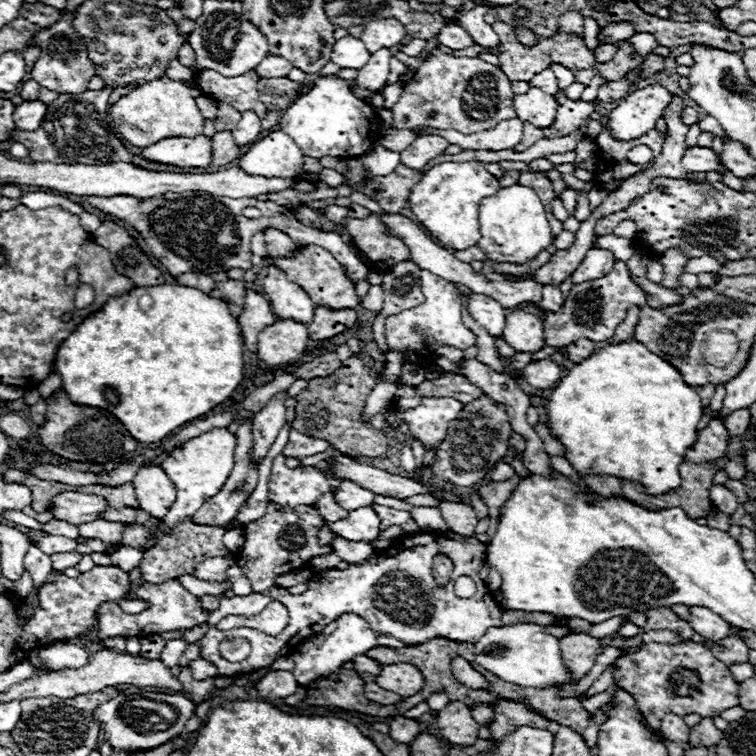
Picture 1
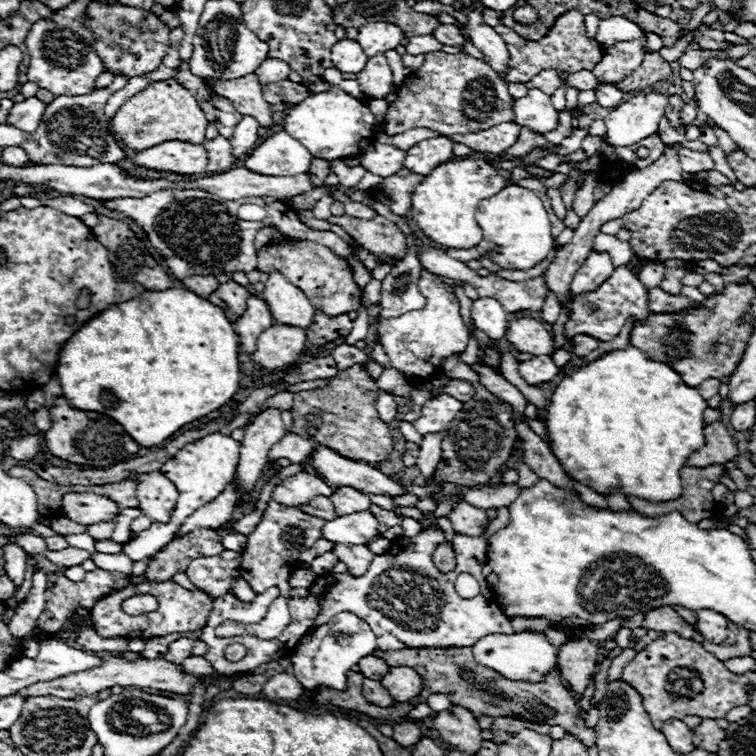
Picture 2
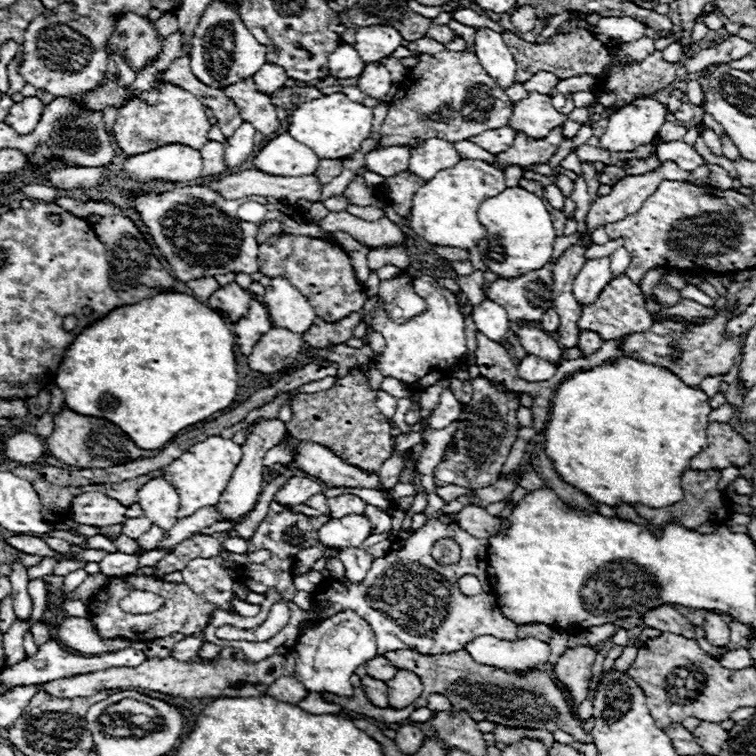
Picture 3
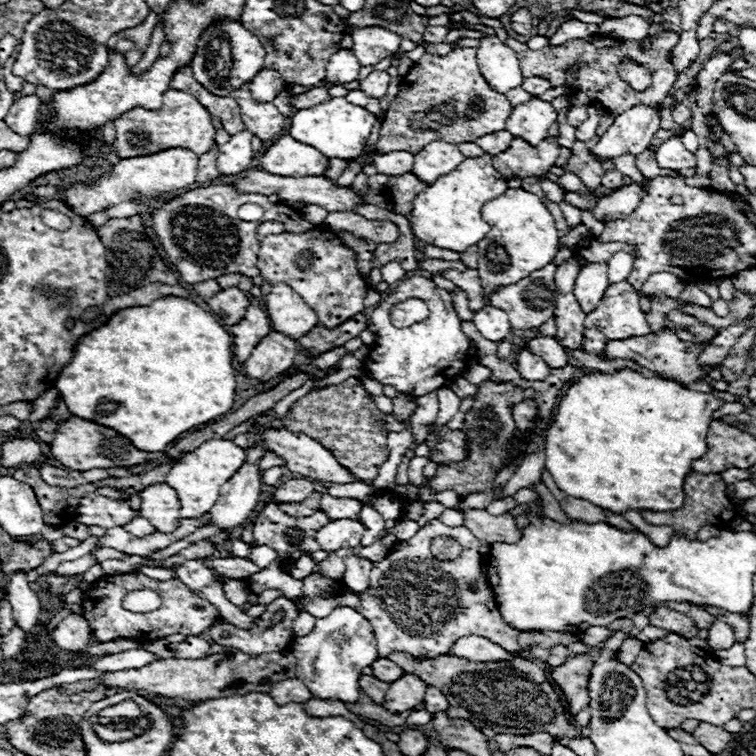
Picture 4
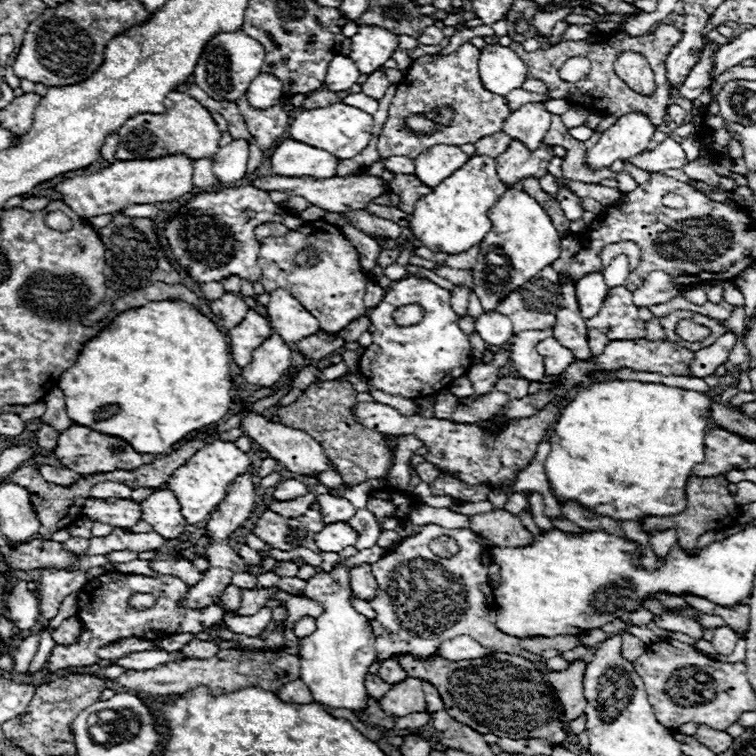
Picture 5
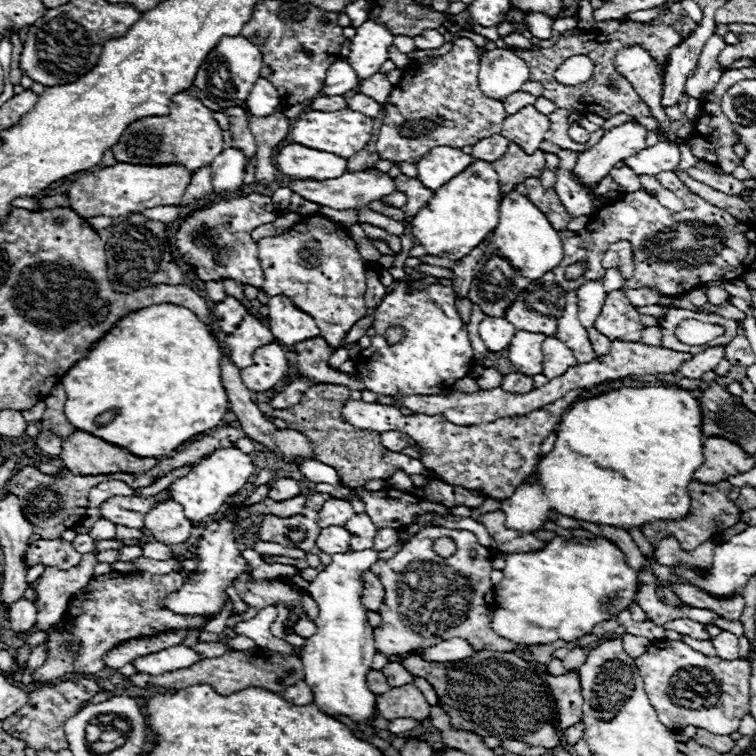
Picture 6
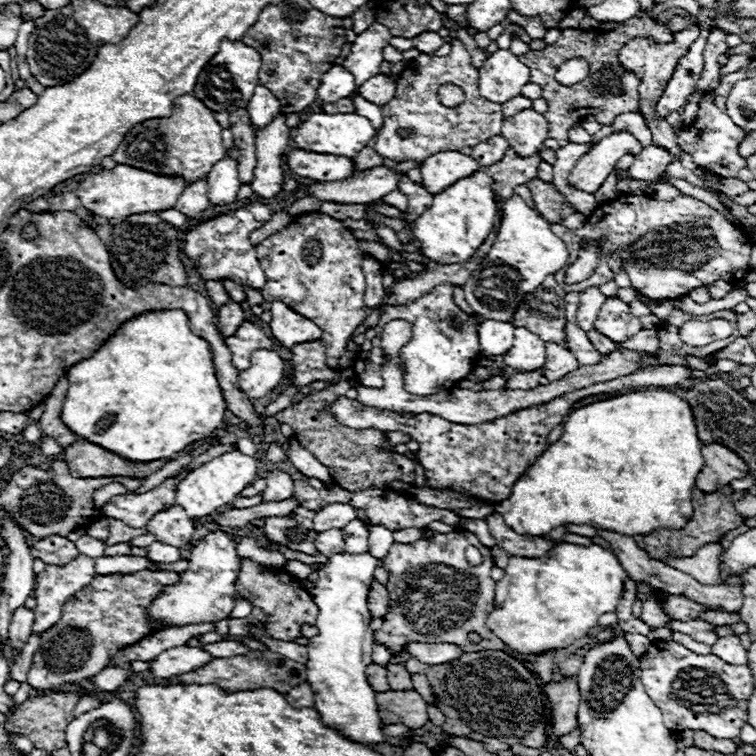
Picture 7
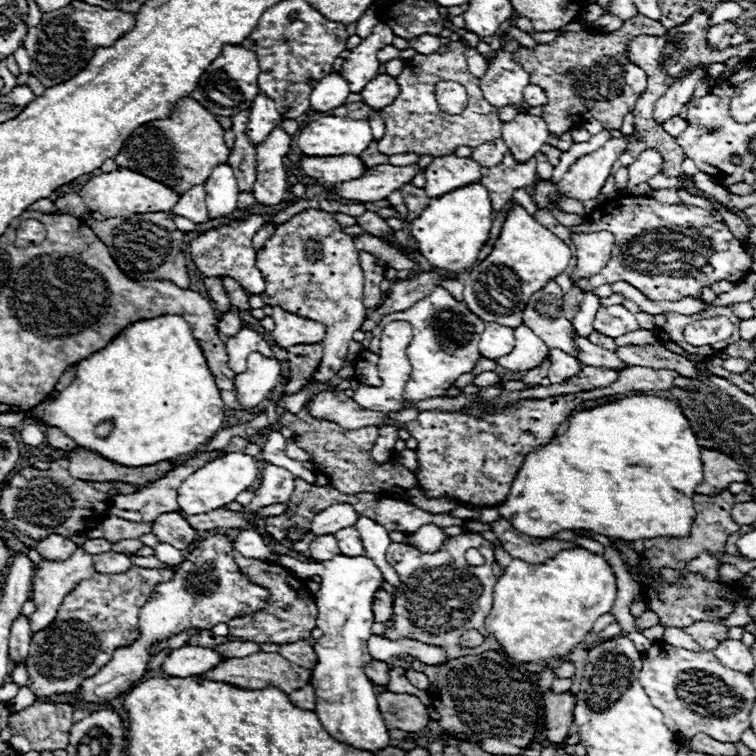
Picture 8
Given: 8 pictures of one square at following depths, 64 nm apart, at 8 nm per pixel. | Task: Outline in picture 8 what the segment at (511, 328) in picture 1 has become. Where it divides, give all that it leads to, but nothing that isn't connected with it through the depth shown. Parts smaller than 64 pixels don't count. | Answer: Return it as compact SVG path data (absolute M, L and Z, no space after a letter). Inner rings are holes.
M550 348L548 356L550 356L548 380L554 382L554 384L568 378L568 376L574 376L582 368L582 364L574 356L570 356L570 354L566 354L566 352L558 350L558 348Z

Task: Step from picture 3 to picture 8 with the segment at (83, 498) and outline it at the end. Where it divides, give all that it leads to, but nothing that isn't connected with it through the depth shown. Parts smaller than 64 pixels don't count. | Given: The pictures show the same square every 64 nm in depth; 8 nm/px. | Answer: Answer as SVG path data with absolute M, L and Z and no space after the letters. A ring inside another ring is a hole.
M204 452L198 458L192 458L186 466L180 466L172 470L168 476L160 478L158 482L150 484L144 490L138 490L134 494L118 494L110 500L108 514L114 514L118 518L130 520L130 522L152 522L156 516L164 512L178 510L178 486L186 480L188 474L196 472L196 468L202 468L208 460L218 458L220 454Z

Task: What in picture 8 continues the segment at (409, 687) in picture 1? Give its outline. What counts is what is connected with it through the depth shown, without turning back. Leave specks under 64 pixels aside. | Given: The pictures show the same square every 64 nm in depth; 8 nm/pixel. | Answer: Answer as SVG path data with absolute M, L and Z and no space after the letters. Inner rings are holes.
M382 692L378 694L378 708L388 728L418 732L428 724L428 712L418 696Z

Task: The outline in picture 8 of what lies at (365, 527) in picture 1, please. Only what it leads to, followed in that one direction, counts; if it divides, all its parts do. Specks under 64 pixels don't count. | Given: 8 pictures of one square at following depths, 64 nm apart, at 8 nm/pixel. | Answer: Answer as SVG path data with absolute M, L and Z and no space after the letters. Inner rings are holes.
M334 534L318 536L310 544L310 556L316 558L316 560L330 560L336 554L340 554L340 548L338 548L338 542L336 542L336 536Z

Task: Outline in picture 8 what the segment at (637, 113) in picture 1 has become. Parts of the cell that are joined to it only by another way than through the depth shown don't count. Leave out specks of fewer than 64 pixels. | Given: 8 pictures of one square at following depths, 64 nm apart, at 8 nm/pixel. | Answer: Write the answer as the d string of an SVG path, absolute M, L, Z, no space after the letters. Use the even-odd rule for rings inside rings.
M610 138L602 148L578 158L566 172L558 190L574 200L596 198L606 178L610 176L612 164L628 150L626 138Z

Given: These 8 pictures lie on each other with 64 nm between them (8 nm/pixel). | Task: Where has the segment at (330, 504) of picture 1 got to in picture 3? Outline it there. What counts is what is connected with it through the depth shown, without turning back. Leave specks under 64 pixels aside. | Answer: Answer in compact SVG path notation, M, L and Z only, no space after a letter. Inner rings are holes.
M312 496L312 500L298 504L298 506L292 506L290 510L296 510L296 512L308 514L308 516L330 516L326 496Z

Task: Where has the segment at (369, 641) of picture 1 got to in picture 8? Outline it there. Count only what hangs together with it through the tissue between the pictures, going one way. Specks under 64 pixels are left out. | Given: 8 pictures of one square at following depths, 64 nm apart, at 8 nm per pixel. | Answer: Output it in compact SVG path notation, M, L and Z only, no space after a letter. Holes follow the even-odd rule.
M282 554L280 564L288 568L294 576L310 578L318 574L320 590L314 592L318 606L316 626L322 630L322 638L314 640L312 648L316 654L316 666L310 674L310 684L316 692L316 708L322 726L340 742L350 744L360 750L376 752L390 744L386 722L378 710L374 684L366 678L364 666L372 660L368 652L368 638L372 636L370 626L374 622L372 600L380 588L382 572L366 556L334 556L326 562L300 562Z

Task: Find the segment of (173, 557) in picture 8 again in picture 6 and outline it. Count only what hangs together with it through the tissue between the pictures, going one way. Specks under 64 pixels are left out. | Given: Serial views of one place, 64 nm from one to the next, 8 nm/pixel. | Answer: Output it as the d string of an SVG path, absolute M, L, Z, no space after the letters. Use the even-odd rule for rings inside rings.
M158 542L158 544L148 544L148 546L144 546L142 548L142 556L144 558L156 558L156 560L166 560L166 558L172 558L172 550L166 546L166 544L162 544L162 542Z

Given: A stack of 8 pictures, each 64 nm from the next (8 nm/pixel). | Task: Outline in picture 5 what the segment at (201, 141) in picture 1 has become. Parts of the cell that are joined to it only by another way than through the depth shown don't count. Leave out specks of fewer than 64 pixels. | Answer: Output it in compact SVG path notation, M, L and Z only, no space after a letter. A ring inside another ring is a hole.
M160 156L154 160L116 160L98 174L72 178L56 186L62 200L82 218L116 214L128 204L170 202L192 190L194 162L188 156Z

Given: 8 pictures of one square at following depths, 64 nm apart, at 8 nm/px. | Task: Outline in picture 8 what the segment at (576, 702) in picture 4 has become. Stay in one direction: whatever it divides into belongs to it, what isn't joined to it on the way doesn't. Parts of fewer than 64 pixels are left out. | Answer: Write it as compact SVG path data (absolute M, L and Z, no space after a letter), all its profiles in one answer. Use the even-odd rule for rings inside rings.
M544 692L544 712L546 712L546 736L540 736L540 740L550 742L562 742L574 724L574 706L576 696L572 692L554 694Z

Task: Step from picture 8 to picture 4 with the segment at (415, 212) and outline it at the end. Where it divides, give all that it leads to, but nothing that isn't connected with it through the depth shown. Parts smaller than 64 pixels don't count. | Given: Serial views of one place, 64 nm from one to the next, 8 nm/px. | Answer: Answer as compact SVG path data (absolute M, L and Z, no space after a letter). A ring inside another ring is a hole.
M406 172L400 176L390 176L388 182L384 184L386 194L394 202L394 212L404 214L404 216L408 216L412 212L412 202L424 188L426 188L426 182L422 182L412 172Z

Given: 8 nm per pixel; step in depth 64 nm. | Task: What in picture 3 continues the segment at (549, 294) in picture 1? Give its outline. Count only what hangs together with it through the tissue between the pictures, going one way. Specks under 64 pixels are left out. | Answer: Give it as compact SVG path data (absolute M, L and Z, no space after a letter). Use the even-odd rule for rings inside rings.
M550 306L550 308L546 310L546 314L542 316L542 328L544 328L546 332L554 332L554 330L558 328L558 324L560 324L560 316L558 316L556 308Z

